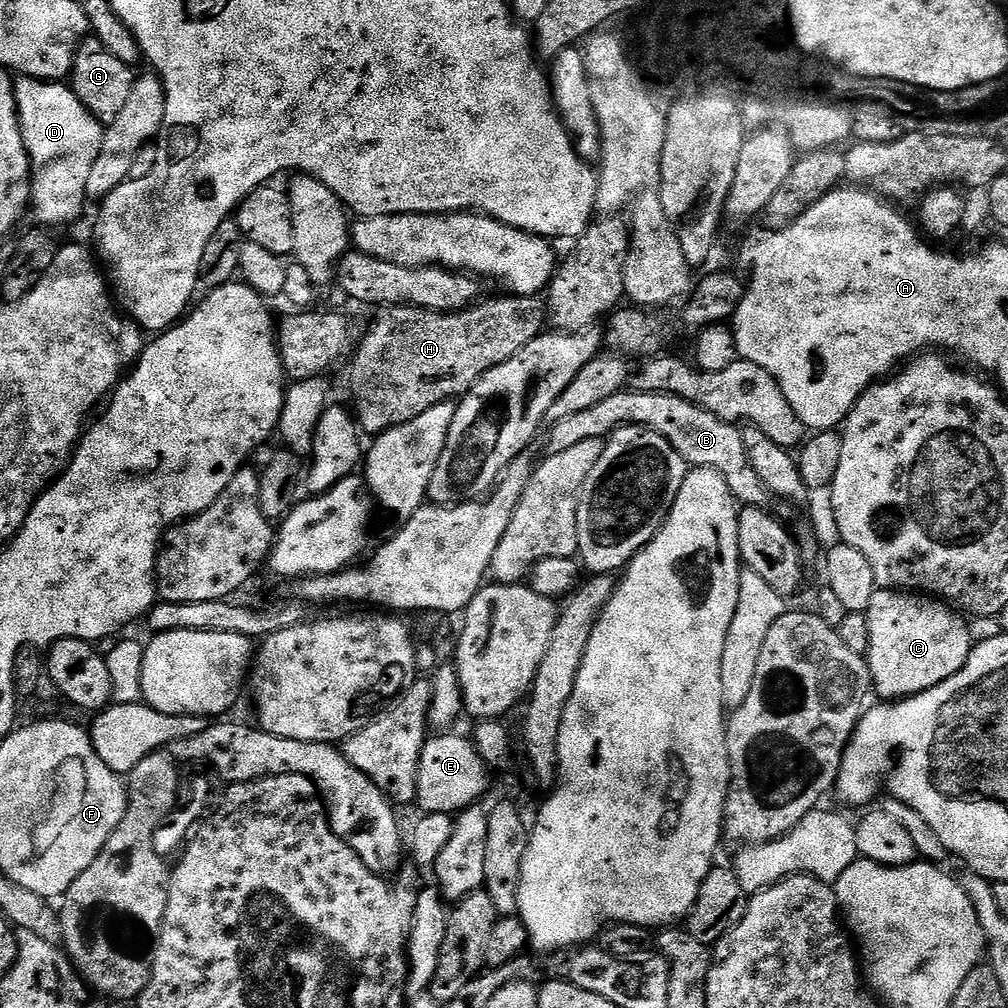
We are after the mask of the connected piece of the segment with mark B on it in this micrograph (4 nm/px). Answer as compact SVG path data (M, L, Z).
M625 390L610 394L610 398L602 398L602 402L589 406L587 410L570 414L570 418L562 418L562 422L551 425L547 429L548 441L543 451L549 456L563 454L565 450L578 446L578 442L586 442L586 438L604 440L626 424L654 430L666 438L666 442L670 442L670 446L674 446L674 450L678 450L678 454L682 454L682 458L692 468L713 468L715 472L720 472L726 486L730 486L732 497L741 505L759 508L769 503L768 489L758 478L754 466L750 466L748 448L742 442L741 429L710 414L710 410L699 408L686 398L678 398L669 392Z

